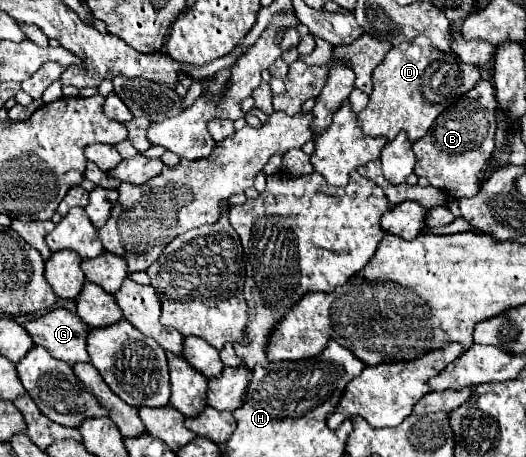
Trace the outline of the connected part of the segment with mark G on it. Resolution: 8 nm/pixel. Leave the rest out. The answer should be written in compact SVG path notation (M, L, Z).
M55 308L27 324L23 328L31 334L37 346L49 350L49 354L67 364L87 362L85 338L89 328L77 314L71 314L65 308Z

